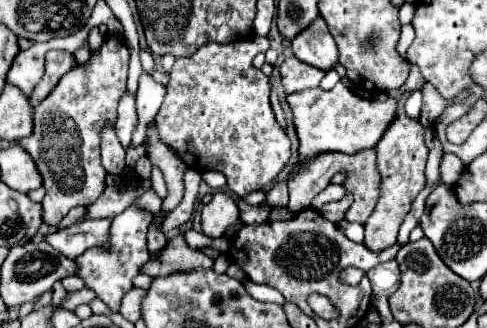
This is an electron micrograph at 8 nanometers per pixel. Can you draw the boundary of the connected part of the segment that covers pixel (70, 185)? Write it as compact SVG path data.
M106 36L102 48L98 54L90 58L90 62L82 66L74 66L62 82L50 92L50 98L42 100L34 108L34 130L28 138L16 140L18 146L22 146L34 160L40 176L42 186L46 190L46 196L42 200L42 220L50 226L58 226L60 220L74 208L74 206L90 206L102 194L104 190L104 178L106 170L100 164L100 128L104 122L116 122L116 106L120 94L126 90L126 78L128 78L128 48L124 40Z

